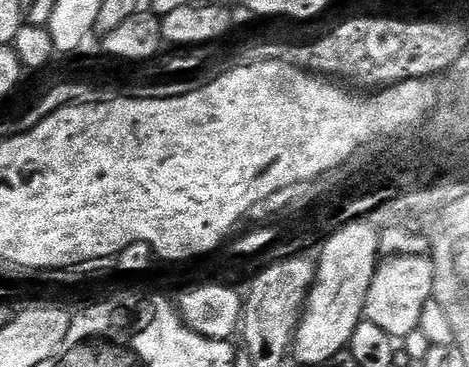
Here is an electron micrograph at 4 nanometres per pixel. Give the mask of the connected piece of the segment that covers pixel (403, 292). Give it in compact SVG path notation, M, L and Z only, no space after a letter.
M398 254L396 258L385 258L380 263L371 280L371 288L367 288L364 321L383 328L392 338L403 340L411 332L418 330L423 316L423 308L433 297L434 263L428 257L420 254Z

